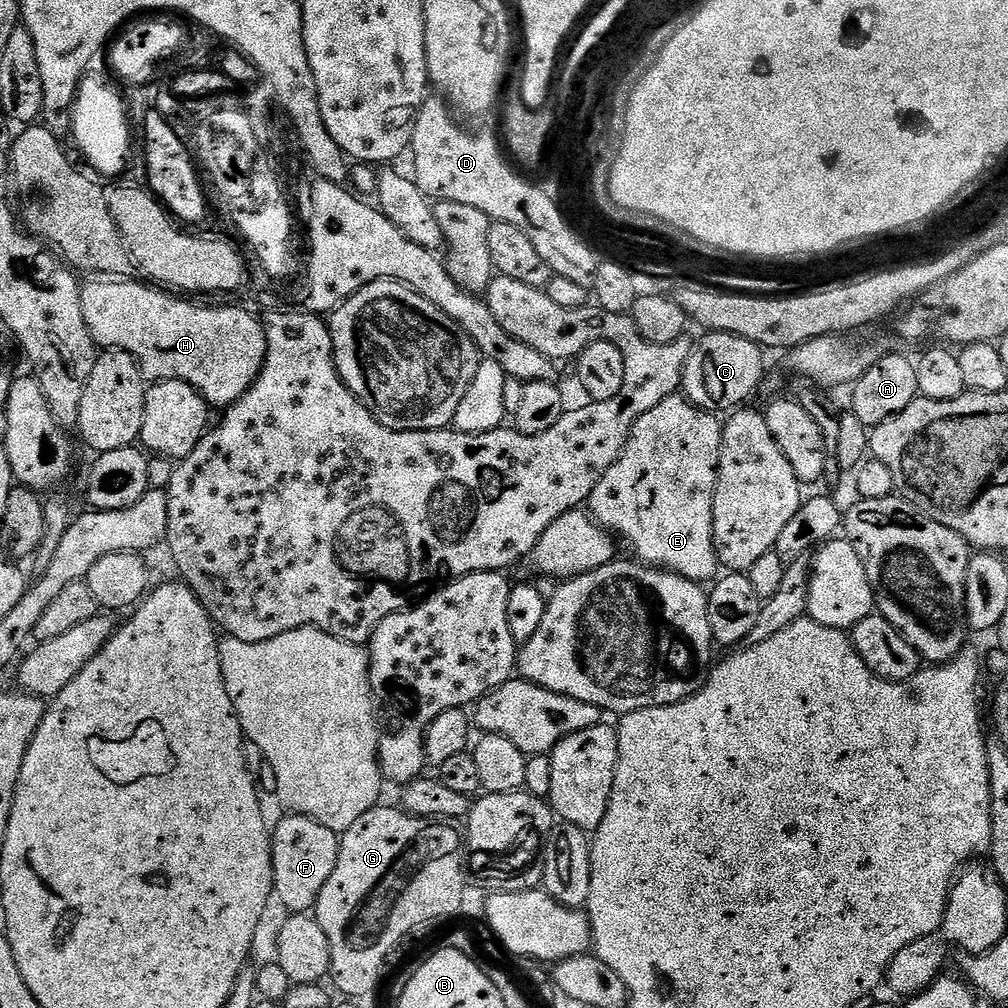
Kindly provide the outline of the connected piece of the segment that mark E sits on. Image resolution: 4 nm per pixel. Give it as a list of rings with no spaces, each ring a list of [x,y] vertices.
[[[680,394],[658,402],[654,410],[638,418],[632,433],[628,435],[622,454],[616,459],[614,466],[610,466],[606,474],[602,474],[598,486],[594,486],[594,490],[588,495],[587,511],[601,528],[615,534],[621,541],[624,539],[636,551],[637,561],[653,568],[662,568],[665,572],[676,572],[687,580],[711,581],[717,575],[716,568],[718,569],[712,507],[723,441],[724,429],[713,413],[696,408]]]

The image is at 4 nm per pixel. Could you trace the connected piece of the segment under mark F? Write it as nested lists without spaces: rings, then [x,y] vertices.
[[[291,814],[285,817],[285,820],[278,821],[271,829],[274,896],[289,908],[289,913],[308,914],[315,909],[318,894],[322,894],[322,886],[326,886],[330,874],[334,874],[340,836],[314,822],[314,818]]]

